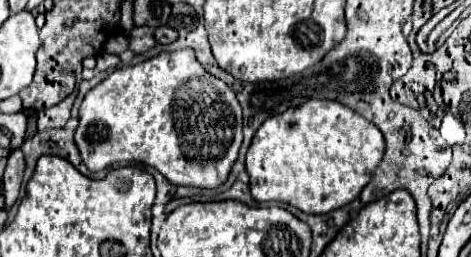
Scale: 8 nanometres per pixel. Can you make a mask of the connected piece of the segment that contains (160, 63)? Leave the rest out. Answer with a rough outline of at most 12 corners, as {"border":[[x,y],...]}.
{"border":[[193,48],[113,70],[75,142],[217,188],[243,142],[235,92]]}

